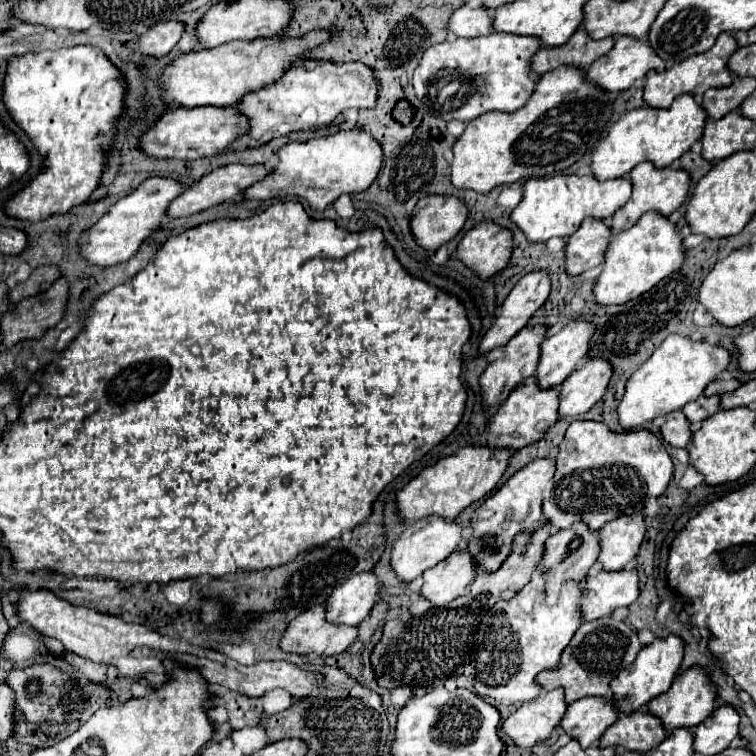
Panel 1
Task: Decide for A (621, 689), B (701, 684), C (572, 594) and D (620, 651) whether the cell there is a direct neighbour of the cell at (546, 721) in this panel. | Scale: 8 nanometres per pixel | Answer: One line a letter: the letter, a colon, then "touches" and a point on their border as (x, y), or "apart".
A: apart
B: apart
C: touches (535, 697)
D: touches (563, 692)

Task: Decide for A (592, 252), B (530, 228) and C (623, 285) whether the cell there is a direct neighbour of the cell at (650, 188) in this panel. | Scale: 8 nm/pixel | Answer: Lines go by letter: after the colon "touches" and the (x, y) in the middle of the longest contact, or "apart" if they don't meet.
A: touches (610, 227)
B: touches (627, 200)
C: touches (639, 218)

